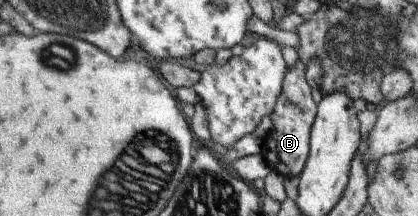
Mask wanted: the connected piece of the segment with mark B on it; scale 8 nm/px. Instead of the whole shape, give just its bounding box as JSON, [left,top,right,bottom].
[264,60,318,177]

